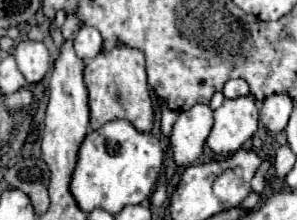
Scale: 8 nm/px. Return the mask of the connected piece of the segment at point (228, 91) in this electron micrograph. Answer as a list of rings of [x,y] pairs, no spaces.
[[[230,79],[230,81],[226,81],[222,93],[226,99],[236,99],[236,97],[248,95],[250,89],[248,89],[248,83],[244,79]]]

